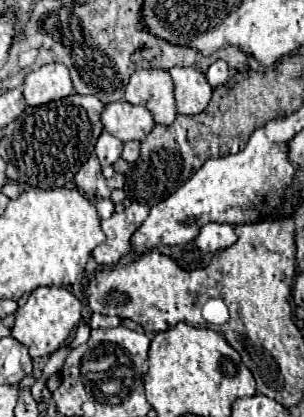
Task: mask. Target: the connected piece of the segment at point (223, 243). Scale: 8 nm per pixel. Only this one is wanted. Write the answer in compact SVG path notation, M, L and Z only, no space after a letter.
M207 223L201 227L199 237L195 239L195 245L201 251L223 251L231 247L237 241L235 229L231 225L217 225L217 223Z

